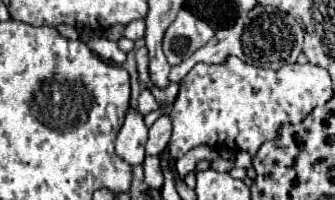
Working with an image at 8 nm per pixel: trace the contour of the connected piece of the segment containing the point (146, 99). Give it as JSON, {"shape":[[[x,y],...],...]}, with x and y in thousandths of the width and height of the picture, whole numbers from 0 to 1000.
{"shape":[[[427,450],[421,480],[415,480],[415,560],[421,570],[445,570],[451,550],[469,550],[475,540],[475,510],[463,500],[463,480],[451,470],[451,450]]]}

